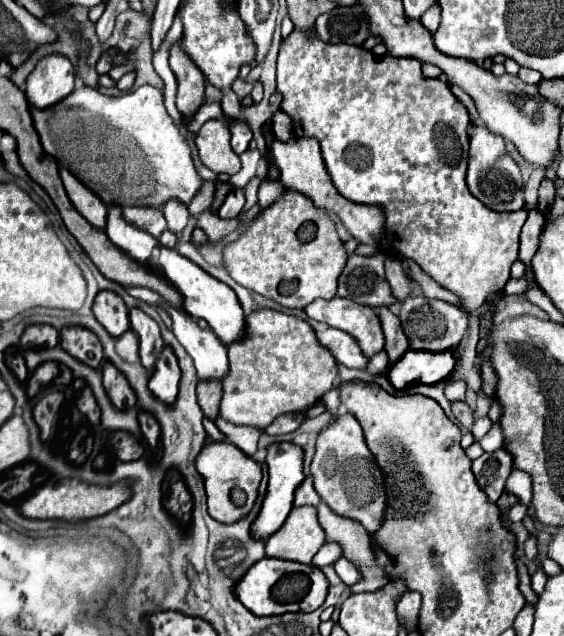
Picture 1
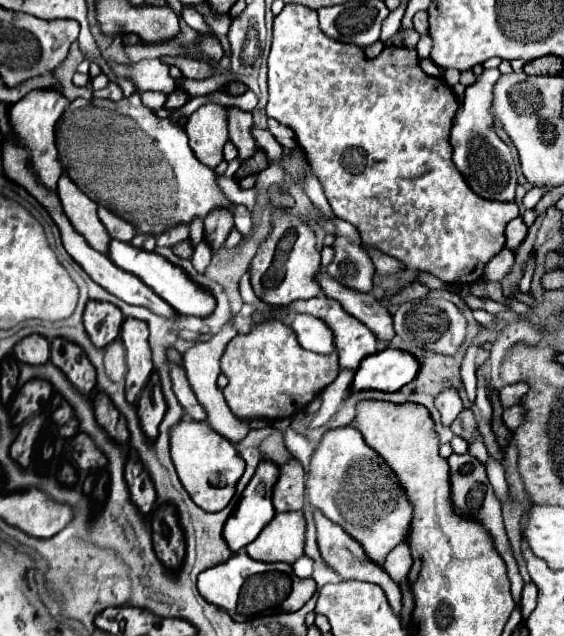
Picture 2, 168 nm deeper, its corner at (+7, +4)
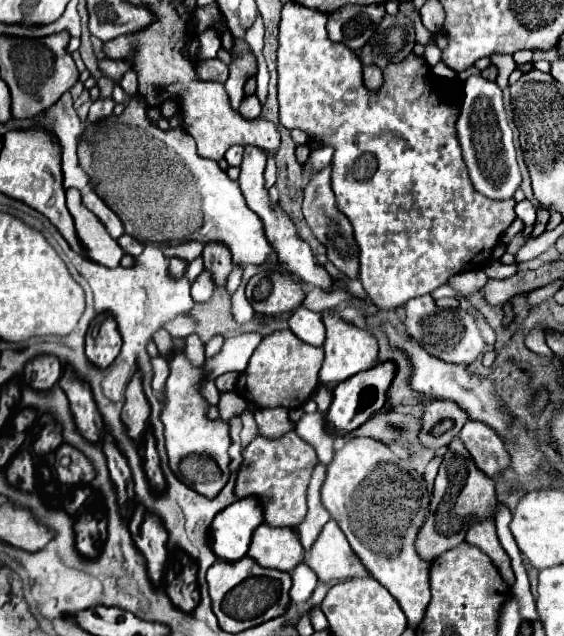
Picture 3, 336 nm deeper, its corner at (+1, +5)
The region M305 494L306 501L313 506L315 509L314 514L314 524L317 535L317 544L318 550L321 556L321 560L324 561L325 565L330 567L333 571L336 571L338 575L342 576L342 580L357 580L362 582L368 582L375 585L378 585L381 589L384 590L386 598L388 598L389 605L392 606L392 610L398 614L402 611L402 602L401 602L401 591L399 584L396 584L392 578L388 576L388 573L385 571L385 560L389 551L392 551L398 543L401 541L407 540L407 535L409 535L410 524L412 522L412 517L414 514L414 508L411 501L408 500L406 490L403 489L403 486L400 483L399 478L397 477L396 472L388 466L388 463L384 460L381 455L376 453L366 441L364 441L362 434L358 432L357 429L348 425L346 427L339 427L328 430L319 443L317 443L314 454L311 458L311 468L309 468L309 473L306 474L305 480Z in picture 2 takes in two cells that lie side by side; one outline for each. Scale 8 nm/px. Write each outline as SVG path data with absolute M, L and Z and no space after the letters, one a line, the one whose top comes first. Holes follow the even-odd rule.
M351 425L328 430L317 443L306 474L305 494L306 501L358 541L377 566L384 567L388 552L407 540L414 508L406 490L396 472Z
M315 510L314 524L316 529L315 534L317 535L318 550L321 560L324 561L325 565L330 567L333 571L336 571L338 575L341 575L342 580L357 580L378 585L384 590L384 594L386 598L388 598L392 610L400 617L402 611L400 587L399 584L396 584L395 581L388 576L385 568L377 566L372 562L364 554L364 549L362 549L362 546L360 546L358 541L355 541L353 537L350 537L340 525L333 521L329 521L329 519L327 519L319 510Z

